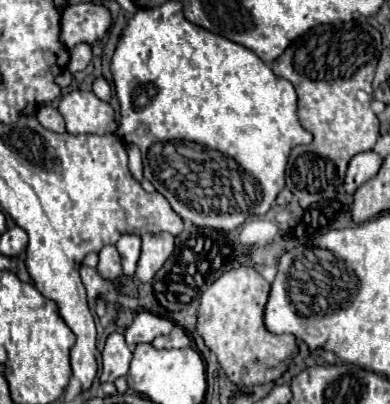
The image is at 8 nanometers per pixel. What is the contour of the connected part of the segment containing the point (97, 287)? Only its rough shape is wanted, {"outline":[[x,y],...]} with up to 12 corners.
{"outline":[[82,265],[80,277],[86,287],[90,307],[96,293],[116,303],[118,293],[110,281],[104,281],[94,269]]}

